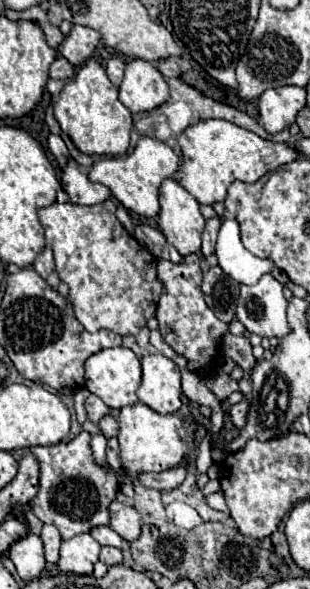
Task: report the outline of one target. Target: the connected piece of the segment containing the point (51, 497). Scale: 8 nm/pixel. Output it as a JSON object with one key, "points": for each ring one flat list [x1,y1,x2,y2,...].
{"points":[[82,430,70,442,30,448,40,464,40,492,34,496,30,506,38,520,56,526,64,540,88,532,94,526,108,524,108,504,114,500,120,488,120,476,108,466,98,466,94,462,90,438,92,436]]}

